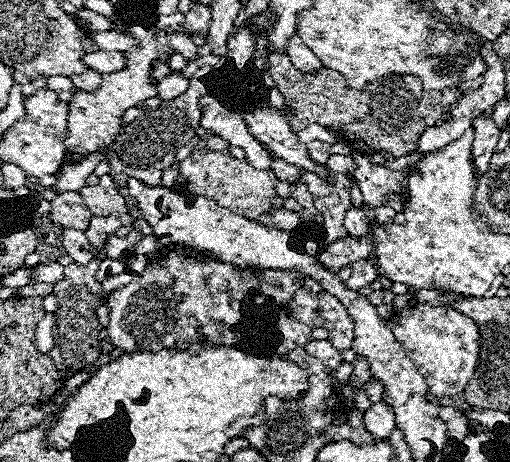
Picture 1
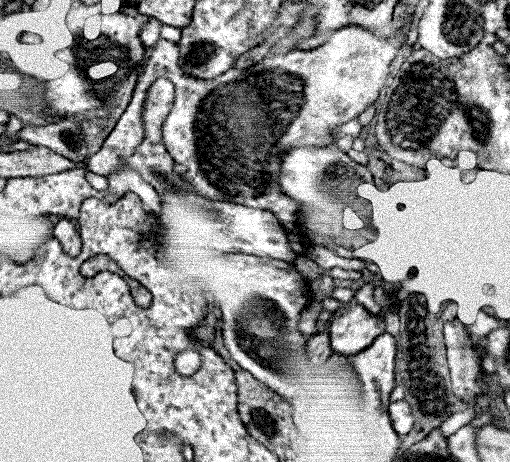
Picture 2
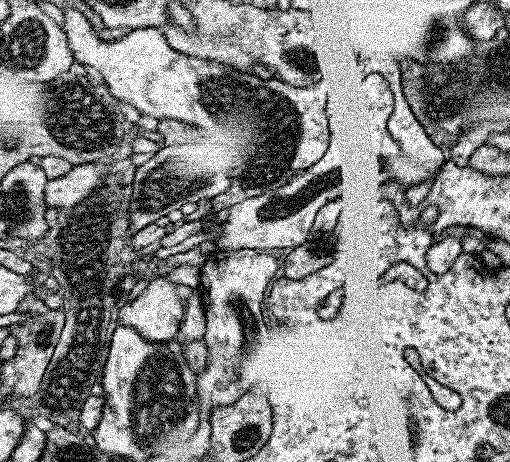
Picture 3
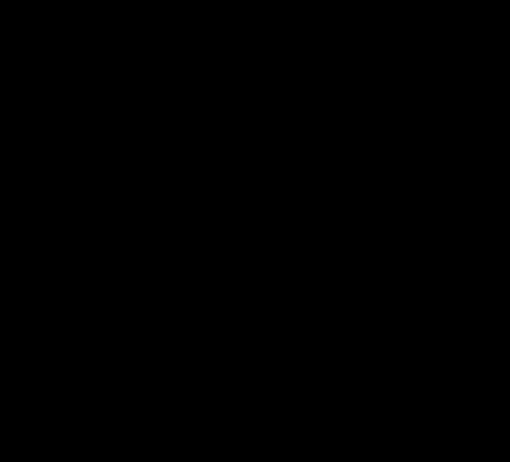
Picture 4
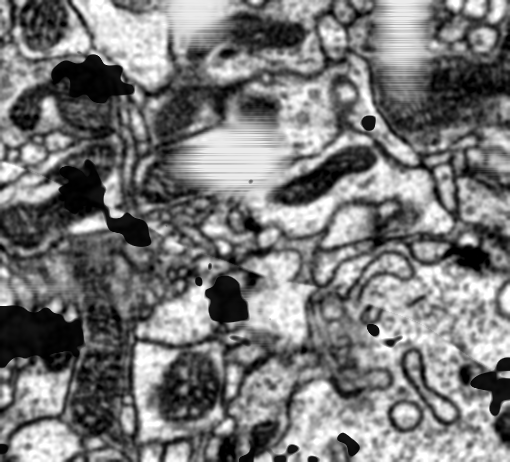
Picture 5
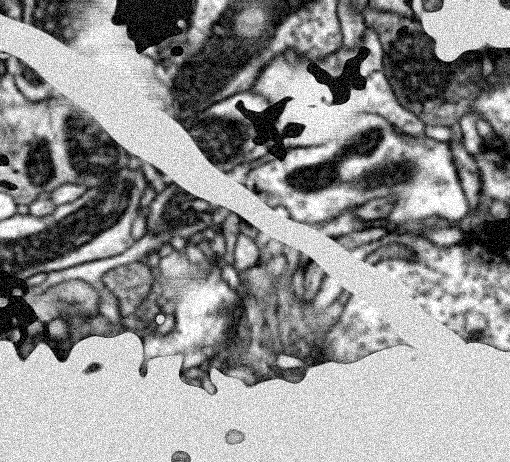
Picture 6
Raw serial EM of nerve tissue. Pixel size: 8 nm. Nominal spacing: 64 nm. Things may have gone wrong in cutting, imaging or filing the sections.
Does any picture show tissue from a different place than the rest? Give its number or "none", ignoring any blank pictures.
1

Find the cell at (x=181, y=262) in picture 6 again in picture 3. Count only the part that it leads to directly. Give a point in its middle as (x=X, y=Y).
(x=151, y=234)

